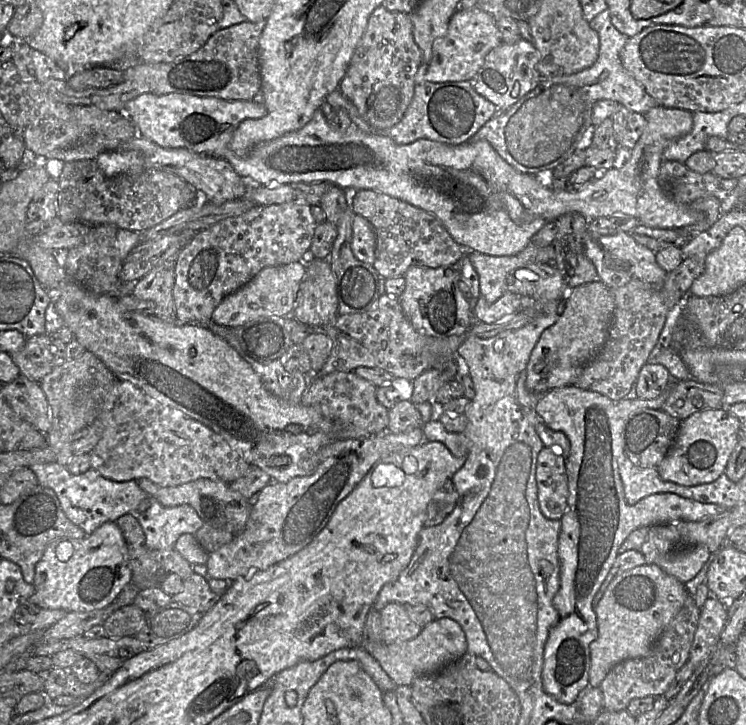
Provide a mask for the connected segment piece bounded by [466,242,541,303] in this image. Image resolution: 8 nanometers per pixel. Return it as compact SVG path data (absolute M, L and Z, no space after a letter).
M531 242L518 254L509 256L467 251L466 257L479 275L480 296L488 303L496 302L508 291L506 278L511 271L529 263L541 263L536 259L540 249Z

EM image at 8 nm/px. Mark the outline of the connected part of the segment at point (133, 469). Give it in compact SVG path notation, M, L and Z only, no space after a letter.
M116 379L102 400L98 418L104 426L103 434L89 452L91 468L115 481L146 478L161 486L177 486L200 478L228 484L244 477L251 465L219 434L177 409L160 403L129 381Z

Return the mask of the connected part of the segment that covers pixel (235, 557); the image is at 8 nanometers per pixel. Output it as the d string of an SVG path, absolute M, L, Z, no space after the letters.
M421 427L394 434L382 432L364 438L336 440L321 450L315 471L286 482L270 482L252 500L245 528L229 543L209 553L206 578L234 579L268 567L294 555L326 526L338 504L366 474L387 455L405 452L425 441Z

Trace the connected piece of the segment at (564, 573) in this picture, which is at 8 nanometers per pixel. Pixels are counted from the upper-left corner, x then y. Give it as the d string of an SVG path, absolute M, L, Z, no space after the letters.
M568 385L561 388L553 389L547 393L545 393L536 404L536 412L540 416L542 422L553 431L563 432L569 439L570 442L570 451L566 458L566 471L568 476L568 499L567 499L567 508L562 518L561 522L561 531L559 535L559 543L558 543L558 555L560 560L560 588L555 597L553 598L553 605L557 609L559 614L558 622L550 629L547 641L544 646L544 655L543 655L543 667L542 667L542 685L544 691L552 696L557 701L563 704L571 704L577 700L580 696L580 693L583 689L589 686L589 671L590 671L590 650L589 646L592 641L594 641L598 636L598 625L597 625L597 615L595 612L595 608L593 607L593 598L599 590L602 582L605 577L609 573L611 567L613 566L615 559L619 554L619 548L623 544L623 542L627 539L627 537L636 529L642 527L650 527L654 525L660 525L665 523L672 523L677 521L701 521L709 518L713 518L724 513L727 508L713 504L713 503L701 503L699 501L695 501L693 499L687 499L681 497L674 493L657 493L653 495L649 495L634 505L629 505L625 499L625 492L623 482L619 473L619 461L622 457L626 457L624 454L624 434L626 430L627 423L629 421L630 416L640 410L651 408L656 410L662 410L663 406L669 396L669 389L665 390L655 399L629 399L622 398L620 400L613 400L607 396L604 396L598 392L583 390L581 388L576 387L575 385Z

